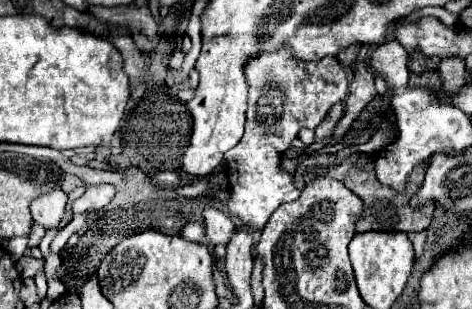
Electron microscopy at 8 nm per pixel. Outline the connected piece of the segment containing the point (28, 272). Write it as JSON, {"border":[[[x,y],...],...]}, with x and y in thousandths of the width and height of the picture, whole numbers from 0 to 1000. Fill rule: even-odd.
{"border":[[[53,825],[36,845],[36,871],[44,877],[49,896],[74,896],[78,883],[87,883],[95,871],[95,845],[91,838],[74,838],[66,825]]]}

